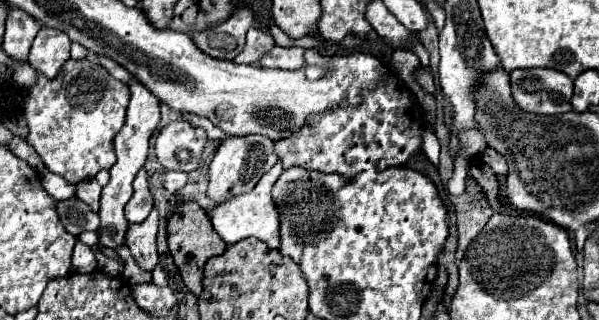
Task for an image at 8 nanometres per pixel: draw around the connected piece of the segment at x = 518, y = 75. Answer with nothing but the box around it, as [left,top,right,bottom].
[512,69,572,115]

